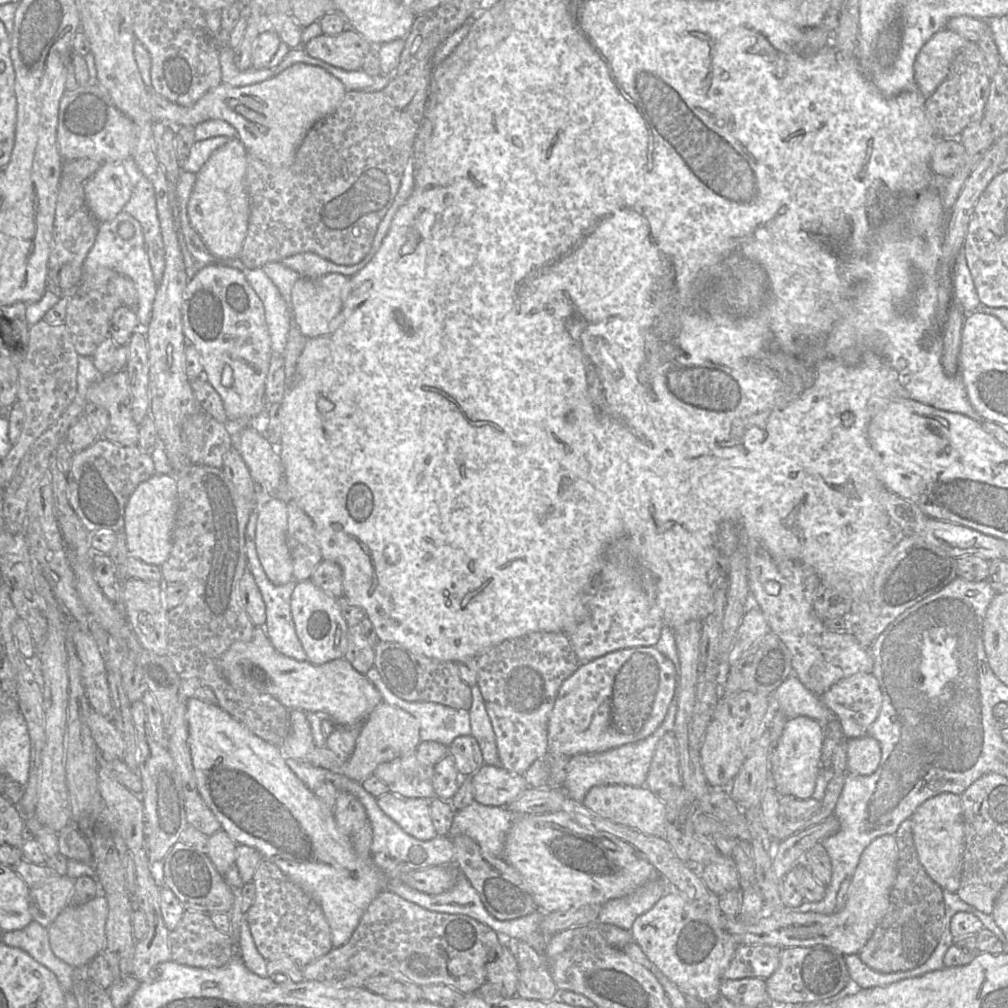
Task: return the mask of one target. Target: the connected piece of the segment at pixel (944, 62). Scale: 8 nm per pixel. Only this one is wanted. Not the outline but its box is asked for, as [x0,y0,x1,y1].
[914,28,969,98]

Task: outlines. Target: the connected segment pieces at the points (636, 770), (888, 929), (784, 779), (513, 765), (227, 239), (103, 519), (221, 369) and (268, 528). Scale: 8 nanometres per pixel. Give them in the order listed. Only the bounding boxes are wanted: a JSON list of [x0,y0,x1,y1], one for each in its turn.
[[562,693,677,803],[858,820,944,973],[770,716,823,800],[477,632,582,775],[189,138,250,259],[67,437,154,534],[181,263,272,424],[255,498,293,585]]

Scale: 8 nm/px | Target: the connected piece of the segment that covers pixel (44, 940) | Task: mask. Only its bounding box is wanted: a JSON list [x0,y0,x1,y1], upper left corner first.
[1,921,74,994]

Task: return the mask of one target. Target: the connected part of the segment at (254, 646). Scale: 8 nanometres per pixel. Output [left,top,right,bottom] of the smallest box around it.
[219,627,383,727]

